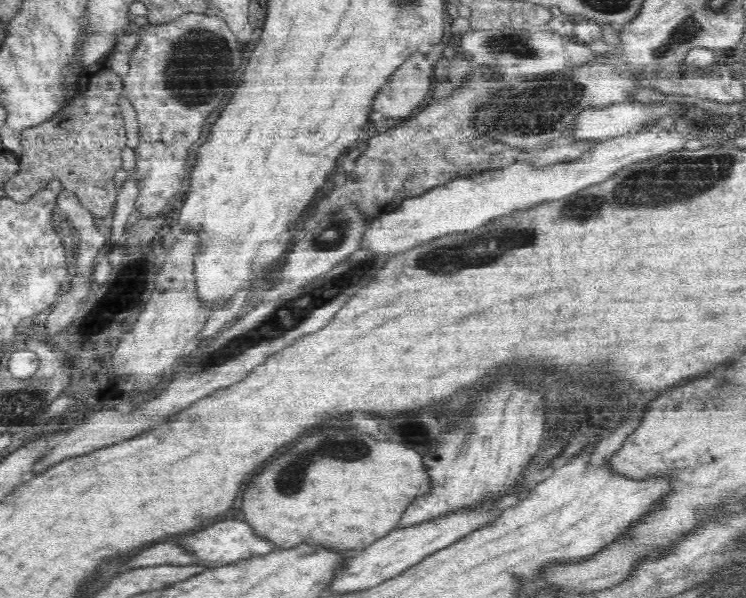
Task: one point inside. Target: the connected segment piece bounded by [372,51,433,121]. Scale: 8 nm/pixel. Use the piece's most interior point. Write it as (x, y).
(406, 88)

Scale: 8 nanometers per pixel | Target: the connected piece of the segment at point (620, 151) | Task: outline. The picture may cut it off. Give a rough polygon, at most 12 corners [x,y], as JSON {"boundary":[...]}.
{"boundary":[[654,125],[590,143],[546,168],[462,177],[377,216],[362,248],[396,254],[449,232],[560,200],[628,165],[725,137]]}

